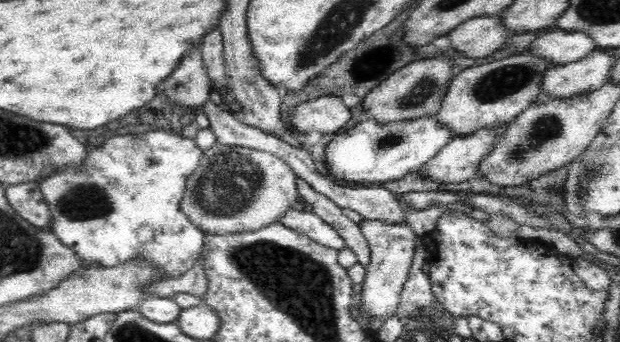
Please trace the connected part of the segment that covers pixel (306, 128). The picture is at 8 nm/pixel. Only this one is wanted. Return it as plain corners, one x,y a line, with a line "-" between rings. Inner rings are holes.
323,96
297,104
292,115
288,117
287,123
295,133
317,133
335,135
351,119
351,110
346,106
342,97

